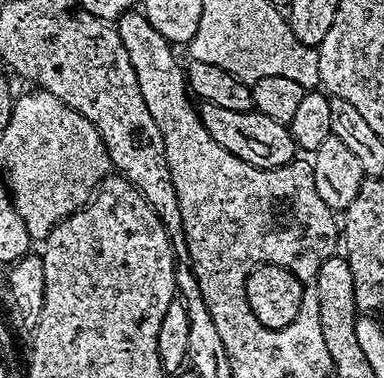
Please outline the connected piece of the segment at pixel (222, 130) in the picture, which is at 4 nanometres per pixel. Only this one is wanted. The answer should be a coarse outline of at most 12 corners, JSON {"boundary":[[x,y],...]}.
{"boundary":[[206,101],[199,112],[223,151],[260,169],[298,156],[289,126]]}

